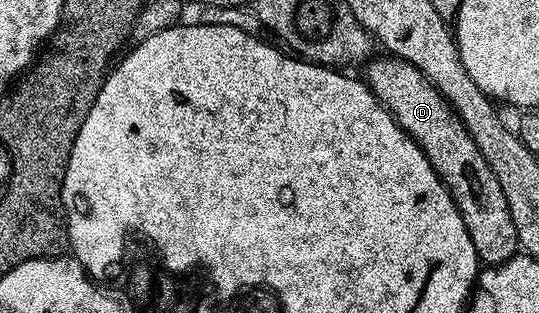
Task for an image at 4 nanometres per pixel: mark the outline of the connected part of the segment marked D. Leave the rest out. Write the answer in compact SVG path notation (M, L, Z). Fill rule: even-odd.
M391 54L380 55L384 56L378 57L377 55L367 61L368 89L376 95L380 100L380 105L395 118L402 131L423 150L430 164L434 166L438 178L447 186L448 192L454 198L462 214L462 222L466 222L466 230L470 234L470 242L474 242L477 256L485 265L491 266L517 255L518 241L514 230L514 218L510 218L510 206L506 202L506 194L502 194L502 185L499 184L498 178L494 178L494 170L490 170L486 158L482 158L482 150L478 150L474 138L466 130L466 126L452 109L451 104L437 90L435 84L431 84L413 64Z

